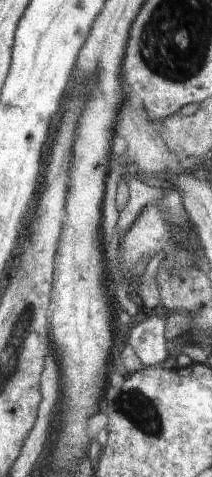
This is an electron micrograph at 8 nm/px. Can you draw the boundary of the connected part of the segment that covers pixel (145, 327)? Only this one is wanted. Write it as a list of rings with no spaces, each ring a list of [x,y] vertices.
[[[160,306],[149,312],[146,319],[131,330],[128,342],[144,367],[157,367],[169,356],[164,339],[166,310]]]

